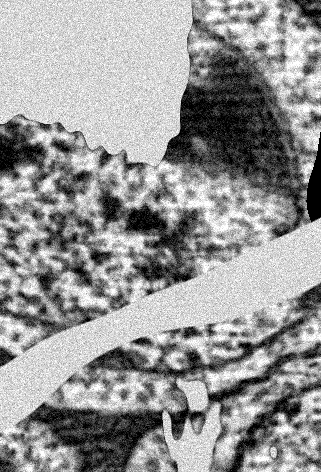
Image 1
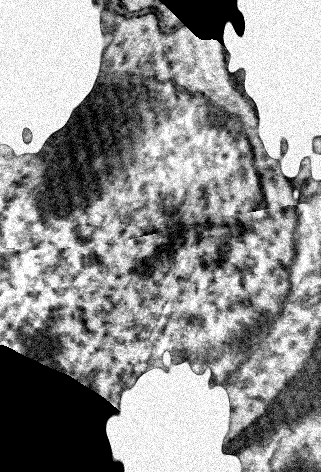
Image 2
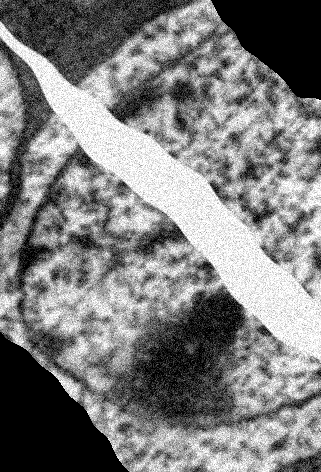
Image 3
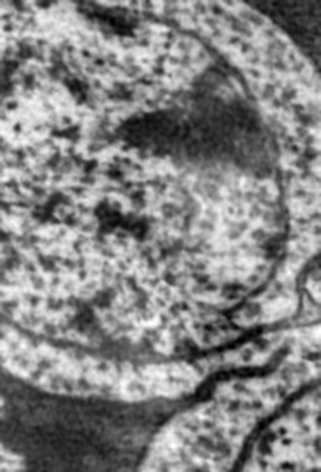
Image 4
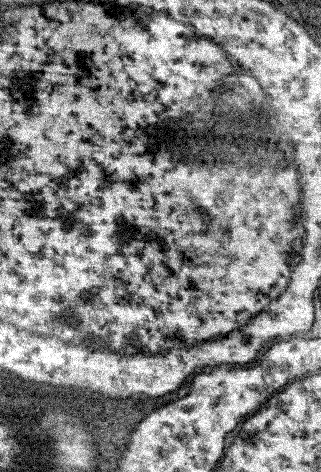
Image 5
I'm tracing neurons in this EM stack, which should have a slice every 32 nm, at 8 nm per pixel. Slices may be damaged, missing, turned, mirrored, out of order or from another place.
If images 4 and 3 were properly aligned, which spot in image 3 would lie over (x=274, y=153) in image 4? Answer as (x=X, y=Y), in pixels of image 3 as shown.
(x=129, y=409)

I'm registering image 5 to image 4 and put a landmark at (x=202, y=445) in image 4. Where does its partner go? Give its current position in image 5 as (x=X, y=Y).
(x=180, y=444)

